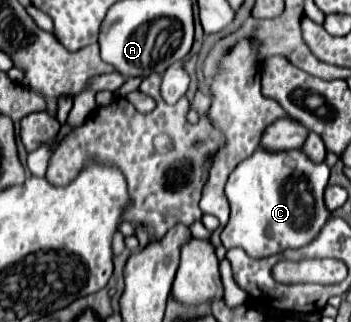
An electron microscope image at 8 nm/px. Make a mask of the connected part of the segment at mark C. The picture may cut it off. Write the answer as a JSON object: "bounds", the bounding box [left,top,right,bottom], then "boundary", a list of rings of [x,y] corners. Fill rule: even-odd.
{"bounds":[221,148,329,258],"boundary":[[[259,148],[243,160],[229,176],[225,196],[231,206],[231,218],[221,232],[223,246],[243,248],[251,258],[267,258],[285,248],[309,244],[329,218],[323,204],[323,190],[329,182],[329,166],[313,162],[301,148],[271,152]]]}

